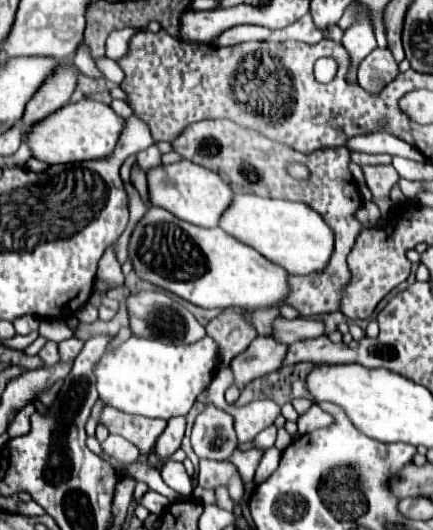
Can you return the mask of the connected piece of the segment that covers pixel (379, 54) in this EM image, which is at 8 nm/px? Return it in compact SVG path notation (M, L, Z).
M374 48L358 66L358 84L368 92L380 92L398 76L398 64L388 48Z

